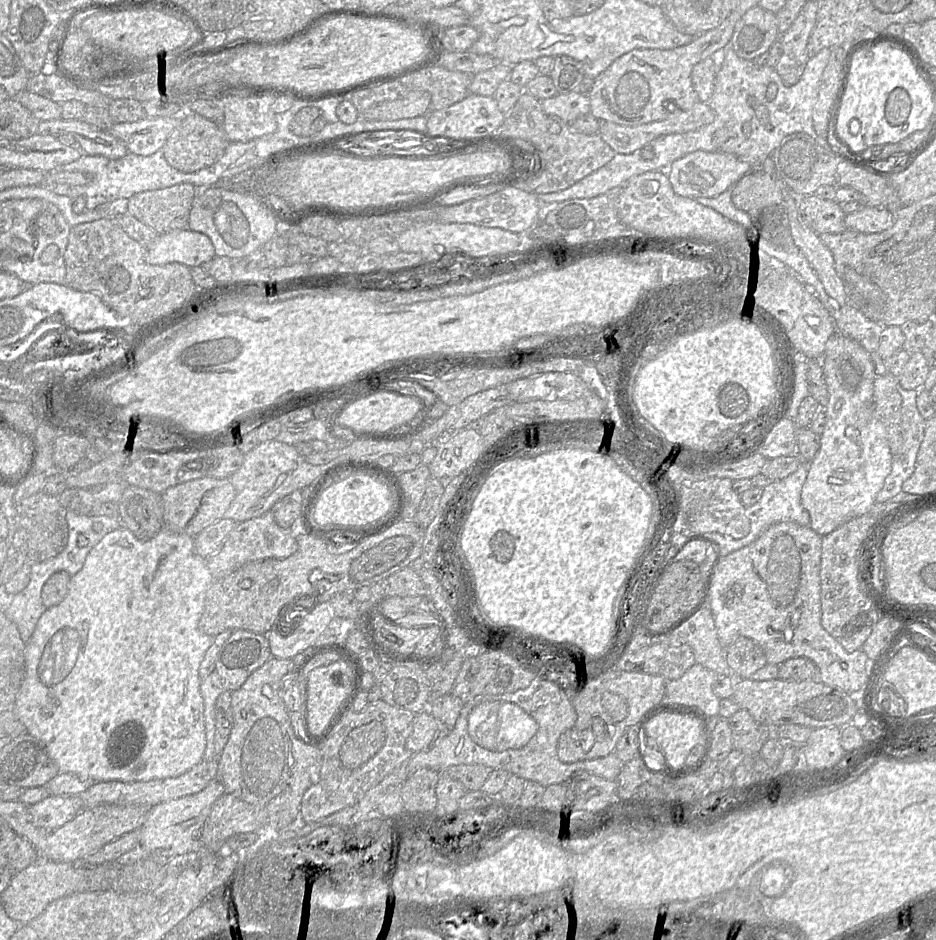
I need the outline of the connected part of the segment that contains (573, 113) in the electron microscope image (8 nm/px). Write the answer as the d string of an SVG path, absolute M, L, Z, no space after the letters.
M571 92L543 100L542 108L547 115L572 123L578 117L591 112L591 103L589 95Z

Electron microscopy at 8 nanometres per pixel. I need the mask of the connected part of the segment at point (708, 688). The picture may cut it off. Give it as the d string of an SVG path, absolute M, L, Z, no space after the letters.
M696 663L681 678L667 681L666 699L696 705L708 715L719 717L721 699L713 691L717 676Z

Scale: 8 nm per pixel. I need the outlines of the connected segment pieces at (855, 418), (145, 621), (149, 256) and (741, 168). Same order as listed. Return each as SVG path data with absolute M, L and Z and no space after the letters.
M837 331L830 336L821 358L829 400L820 448L809 463L801 504L810 516L810 527L825 536L849 520L869 513L892 470L888 434L877 418L873 401L876 378L870 353Z
M164 527L147 541L138 539L127 528L119 528L105 535L92 548L82 569L71 577L65 598L45 610L26 643L26 677L13 705L16 716L26 726L28 734L44 743L60 773L75 774L95 782L143 782L180 776L203 760L206 731L199 667L206 652L215 642L215 637L202 633L198 629L198 623L204 611L206 592L213 581L206 559L195 550L194 537L175 533Z
M188 227L159 234L146 249L146 262L152 265L177 262L191 268L201 266L216 256L210 238Z
M695 151L675 160L666 170L673 191L686 198L716 197L752 170L737 156L723 152Z

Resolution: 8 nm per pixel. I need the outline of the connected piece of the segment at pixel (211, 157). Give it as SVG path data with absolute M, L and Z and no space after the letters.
M184 112L180 123L173 130L163 146L163 154L167 162L181 172L196 172L211 166L225 153L229 141L224 131L213 121L197 114Z

